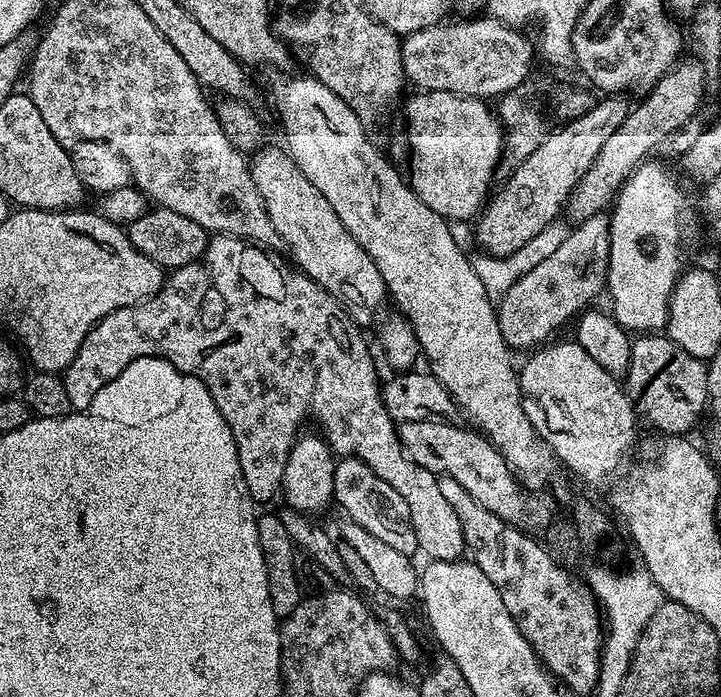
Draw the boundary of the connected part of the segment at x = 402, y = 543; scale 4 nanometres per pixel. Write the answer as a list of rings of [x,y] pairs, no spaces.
[[[346,456],[336,461],[334,470],[334,500],[342,511],[348,515],[351,523],[362,526],[364,530],[370,530],[374,538],[381,542],[387,542],[394,550],[402,550],[402,554],[415,557],[420,543],[418,534],[414,534],[414,522],[410,522],[410,509],[402,494],[386,482],[386,478],[378,478],[378,474],[353,456]]]

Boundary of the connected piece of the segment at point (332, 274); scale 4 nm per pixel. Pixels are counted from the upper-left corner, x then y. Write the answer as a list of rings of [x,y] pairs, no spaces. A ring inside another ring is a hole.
[[[264,146],[251,157],[250,167],[254,186],[262,194],[266,214],[274,222],[281,241],[288,244],[288,252],[293,256],[295,267],[321,284],[330,295],[347,306],[353,320],[361,326],[367,326],[376,316],[376,308],[386,304],[386,289],[374,258],[358,246],[354,234],[342,226],[338,214],[334,214],[330,202],[318,191],[318,186],[298,170],[291,156],[283,147],[268,148]]]

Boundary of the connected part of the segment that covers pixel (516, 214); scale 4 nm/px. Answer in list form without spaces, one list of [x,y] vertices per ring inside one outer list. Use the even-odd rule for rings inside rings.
[[[608,94],[600,99],[586,114],[567,121],[562,126],[564,128],[555,129],[545,136],[537,150],[519,161],[504,186],[493,193],[474,228],[475,243],[480,244],[487,255],[509,256],[561,215],[569,194],[593,165],[603,143],[631,112],[632,102],[629,102],[627,95]]]

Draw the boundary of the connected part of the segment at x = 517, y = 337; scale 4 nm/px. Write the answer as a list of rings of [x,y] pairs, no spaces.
[[[604,214],[579,221],[554,254],[542,258],[530,274],[522,274],[518,282],[505,287],[504,297],[498,300],[496,317],[509,348],[532,350],[543,345],[552,338],[547,336],[554,335],[568,319],[579,317],[591,305],[588,303],[605,291],[610,258],[608,221],[609,217]]]

